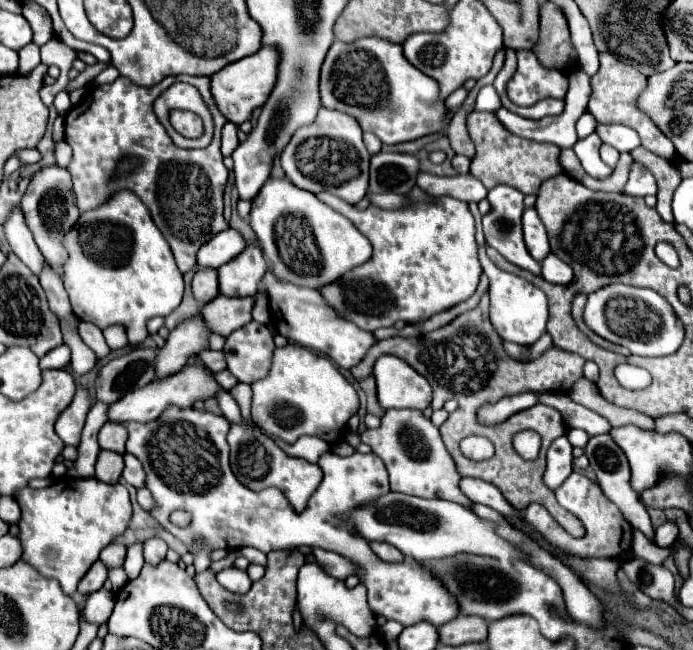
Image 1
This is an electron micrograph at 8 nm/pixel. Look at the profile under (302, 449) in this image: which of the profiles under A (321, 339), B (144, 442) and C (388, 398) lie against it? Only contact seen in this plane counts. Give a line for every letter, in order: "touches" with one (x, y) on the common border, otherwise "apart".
A: apart
B: touches (323, 453)
C: apart

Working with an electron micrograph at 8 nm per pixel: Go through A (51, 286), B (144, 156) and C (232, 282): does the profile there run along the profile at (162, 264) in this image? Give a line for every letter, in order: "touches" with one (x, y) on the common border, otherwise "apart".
A: touches (67, 293)
B: touches (151, 219)
C: apart

